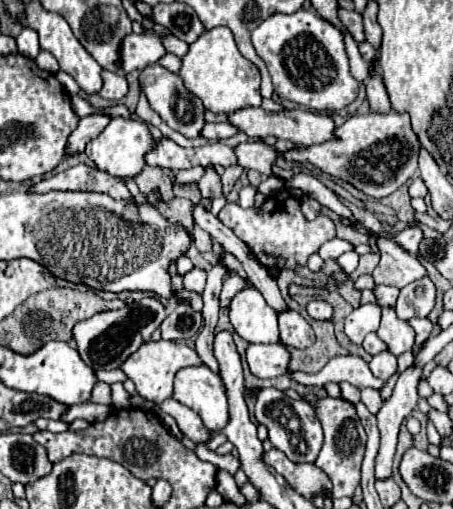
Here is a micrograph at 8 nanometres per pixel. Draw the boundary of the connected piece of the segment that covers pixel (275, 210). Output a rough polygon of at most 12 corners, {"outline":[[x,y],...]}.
{"outline":[[287,190],[259,210],[225,204],[219,220],[259,264],[305,266],[335,222],[309,222]]}

